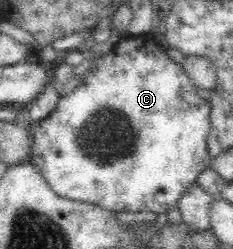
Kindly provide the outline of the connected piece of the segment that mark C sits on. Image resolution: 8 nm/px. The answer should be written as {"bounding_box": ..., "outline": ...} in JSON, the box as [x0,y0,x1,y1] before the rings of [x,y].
{"bounding_box":[28,32,213,218],"outline":[[[153,32],[143,35],[127,34],[122,36],[107,54],[94,60],[92,67],[81,78],[81,84],[73,92],[60,98],[57,109],[50,116],[35,121],[31,126],[28,133],[31,136],[30,164],[41,173],[52,191],[63,198],[79,202],[90,202],[118,215],[122,212],[130,213],[133,218],[143,216],[145,212],[171,213],[176,209],[176,204],[183,196],[183,192],[187,188],[191,188],[200,173],[207,168],[211,168],[212,160],[210,160],[206,142],[209,133],[213,133],[211,127],[211,100],[202,98],[200,92],[195,93],[194,83],[188,77],[182,65],[177,64],[167,52],[161,49]]]}

